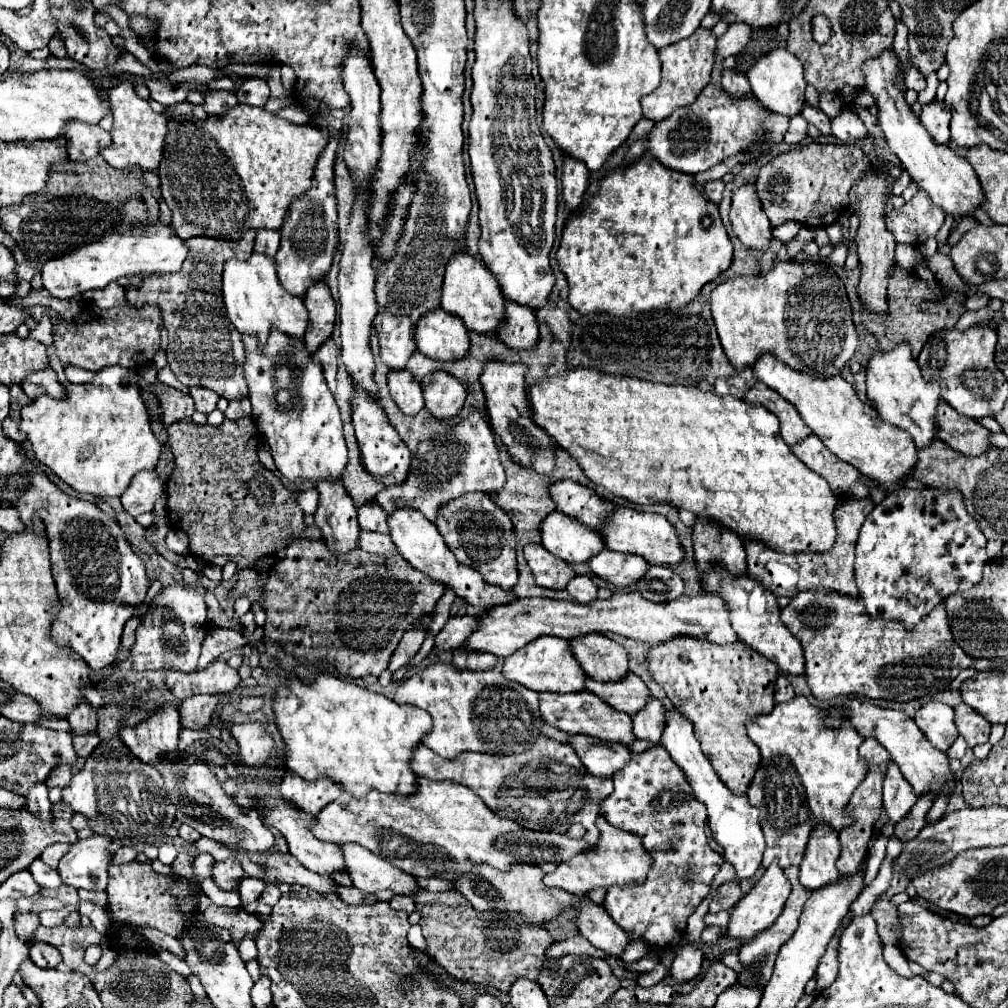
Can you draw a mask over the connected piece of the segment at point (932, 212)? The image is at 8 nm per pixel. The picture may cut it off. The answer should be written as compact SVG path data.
M919 190L902 207L890 209L884 215L884 221L886 229L894 233L898 243L920 247L942 227L944 213L930 201L924 191Z

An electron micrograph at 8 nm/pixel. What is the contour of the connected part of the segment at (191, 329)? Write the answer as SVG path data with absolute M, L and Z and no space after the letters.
M248 231L240 241L190 237L184 241L188 255L180 273L160 275L152 281L142 281L140 287L126 289L126 299L134 307L158 305L162 309L164 327L168 331L166 357L176 379L186 387L198 385L212 389L228 401L248 397L248 385L244 379L244 345L240 333L230 325L222 301L222 271L230 259L246 261L252 255L254 239L256 231Z

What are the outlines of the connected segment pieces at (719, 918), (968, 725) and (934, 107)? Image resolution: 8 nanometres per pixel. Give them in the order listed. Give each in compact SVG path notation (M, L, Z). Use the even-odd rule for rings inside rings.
M720 911L720 913L706 913L706 915L704 915L704 923L706 923L706 925L726 927L726 925L728 925L728 913L726 913L726 911Z
M960 703L956 709L956 725L960 735L966 739L968 747L976 747L980 743L986 743L990 737L990 721L986 721L980 713L976 713L966 703Z
M932 101L930 105L922 107L920 121L926 127L928 135L938 145L948 145L950 143L950 131L948 131L950 115L946 115L946 109L942 109L942 101Z

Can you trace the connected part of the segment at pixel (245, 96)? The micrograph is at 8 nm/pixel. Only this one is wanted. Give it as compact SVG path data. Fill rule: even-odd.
M246 79L238 89L238 101L254 107L262 107L268 101L268 83L262 79Z

